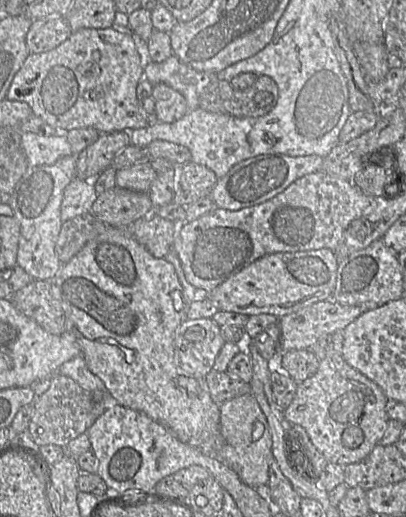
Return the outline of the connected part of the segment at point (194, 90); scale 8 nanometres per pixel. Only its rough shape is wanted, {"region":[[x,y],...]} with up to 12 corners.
{"region":[[172,55],[150,61],[144,78],[185,98],[188,112],[218,76],[194,70]]}

